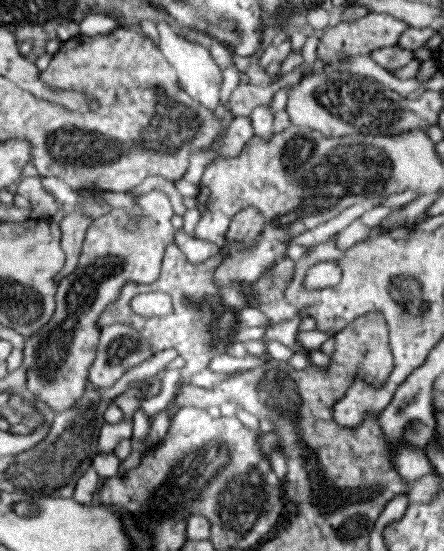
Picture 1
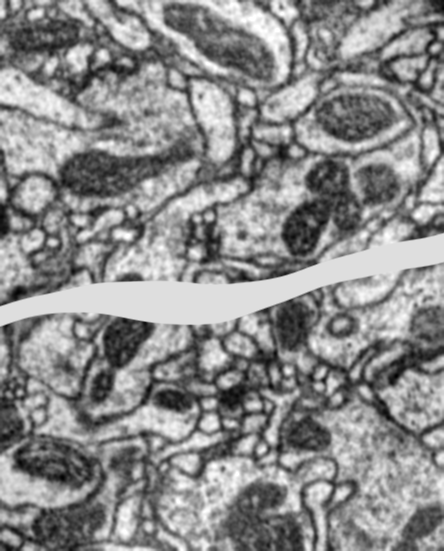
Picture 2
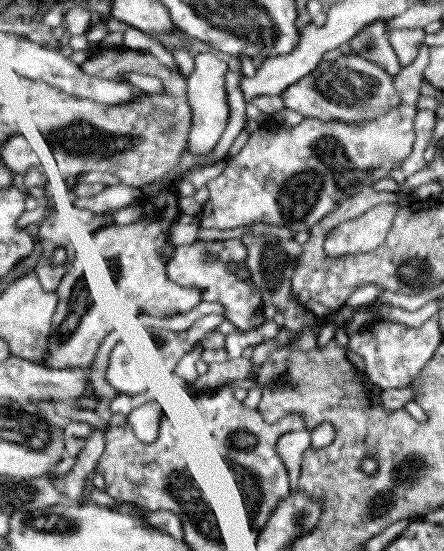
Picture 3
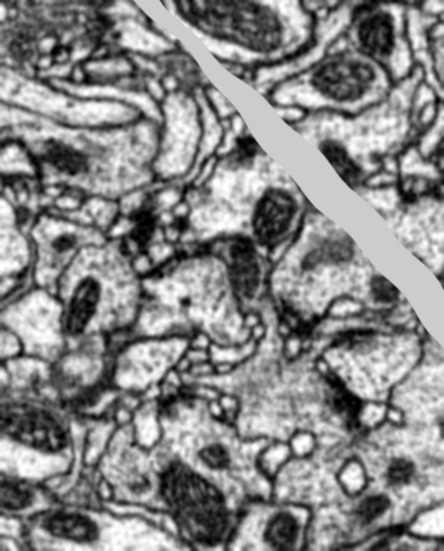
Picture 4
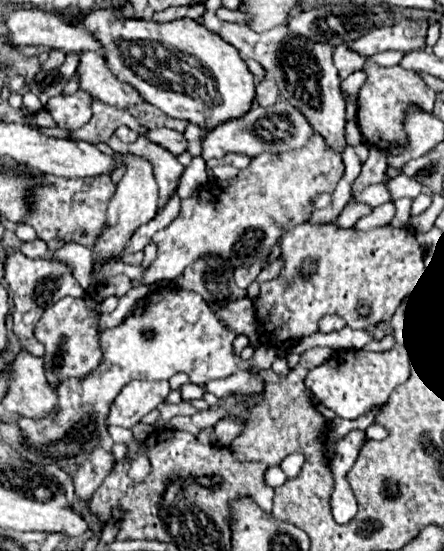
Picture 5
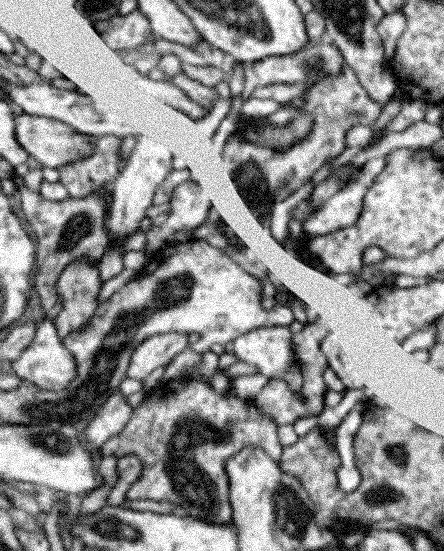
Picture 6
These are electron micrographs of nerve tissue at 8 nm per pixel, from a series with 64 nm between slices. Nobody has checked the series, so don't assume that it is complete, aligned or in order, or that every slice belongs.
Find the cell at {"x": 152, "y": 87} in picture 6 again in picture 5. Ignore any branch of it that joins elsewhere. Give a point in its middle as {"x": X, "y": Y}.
{"x": 60, "y": 157}

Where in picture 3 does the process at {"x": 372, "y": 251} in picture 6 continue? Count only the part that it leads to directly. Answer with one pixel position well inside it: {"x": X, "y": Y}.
{"x": 368, "y": 293}

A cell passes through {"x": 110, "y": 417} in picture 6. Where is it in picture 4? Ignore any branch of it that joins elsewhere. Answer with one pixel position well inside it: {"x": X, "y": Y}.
{"x": 99, "y": 436}

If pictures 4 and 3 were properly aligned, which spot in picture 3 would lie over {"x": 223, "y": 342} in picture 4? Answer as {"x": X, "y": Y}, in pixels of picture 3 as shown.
{"x": 246, "y": 327}

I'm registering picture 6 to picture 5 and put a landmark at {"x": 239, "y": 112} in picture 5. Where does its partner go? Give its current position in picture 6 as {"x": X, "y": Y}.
{"x": 283, "y": 45}

